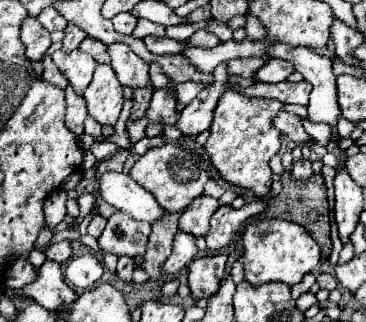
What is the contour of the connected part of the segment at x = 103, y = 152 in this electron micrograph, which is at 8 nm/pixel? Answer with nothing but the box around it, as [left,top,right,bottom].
[90,142,119,162]

